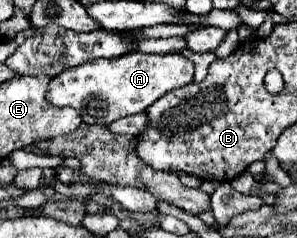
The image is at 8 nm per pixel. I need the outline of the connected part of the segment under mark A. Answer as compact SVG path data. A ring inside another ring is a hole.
M135 52L127 58L107 62L87 62L75 70L63 70L49 86L49 102L79 110L85 124L111 124L117 118L145 112L163 94L193 82L195 66L183 54L145 54Z

